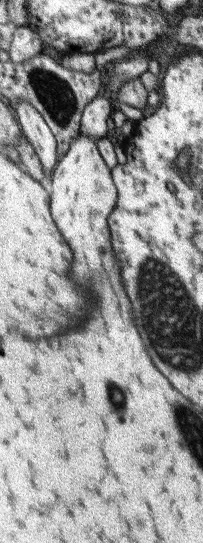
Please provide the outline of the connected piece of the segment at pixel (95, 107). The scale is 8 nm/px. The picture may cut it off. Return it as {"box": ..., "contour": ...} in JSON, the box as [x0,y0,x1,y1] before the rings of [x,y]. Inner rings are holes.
{"box":[80,98,113,138],"contour":[[[106,98],[93,99],[82,111],[80,135],[90,138],[106,138],[108,126],[106,122],[113,114],[112,104]]]}

